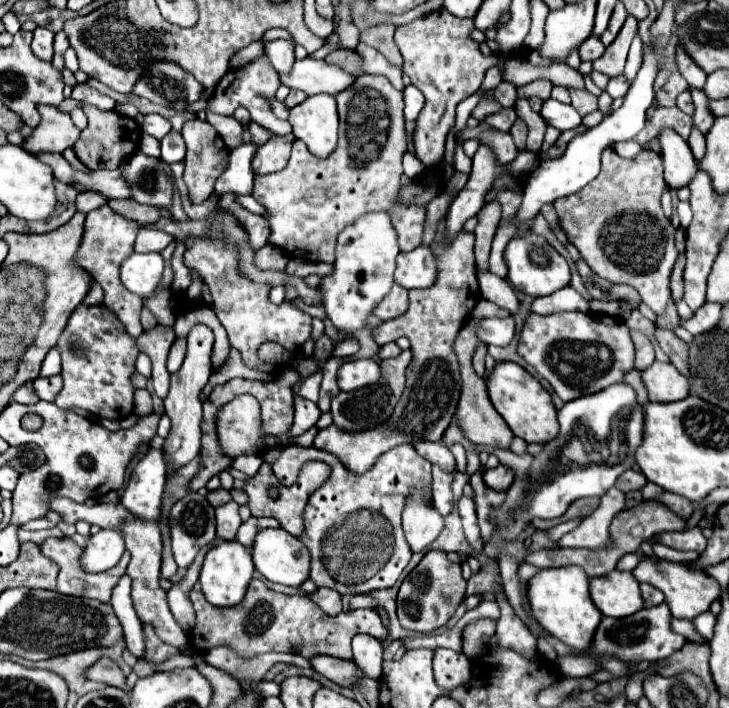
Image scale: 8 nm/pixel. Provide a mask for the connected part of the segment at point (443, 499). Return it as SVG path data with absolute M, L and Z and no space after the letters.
M437 465L433 467L433 503L443 517L447 517L453 509L451 477L447 477L447 473L443 473L443 469L439 469Z

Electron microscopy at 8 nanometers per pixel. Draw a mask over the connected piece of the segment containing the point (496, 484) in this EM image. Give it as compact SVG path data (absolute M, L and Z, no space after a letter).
M499 463L495 469L487 469L485 471L485 481L487 485L491 485L491 489L499 489L499 491L507 491L509 485L515 479L515 471L503 463Z

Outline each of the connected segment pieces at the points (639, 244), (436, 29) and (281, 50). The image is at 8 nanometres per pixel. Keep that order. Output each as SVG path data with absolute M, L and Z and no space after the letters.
M607 149L603 153L599 177L581 191L561 197L553 203L559 215L561 229L567 233L567 239L579 249L581 257L587 261L593 273L607 279L609 283L625 283L635 287L643 303L651 307L655 315L661 315L669 301L669 275L679 255L675 249L675 227L669 223L661 209L661 193L665 187L663 159L659 157L659 153L643 151L635 159L623 159L613 149Z
M437 9L425 17L415 19L409 25L401 25L395 31L395 43L405 61L403 73L411 77L411 83L421 89L427 99L415 123L417 127L413 135L417 159L425 167L437 167L443 161L447 133L455 125L457 105L479 91L485 71L499 63L497 55L485 57L479 51L479 43L469 37L473 27L473 19L451 17L451 13L445 13L445 9Z
M277 39L277 41L267 41L263 45L265 45L265 55L271 61L271 65L275 67L275 71L289 73L291 65L295 63L293 43L285 41L285 39Z

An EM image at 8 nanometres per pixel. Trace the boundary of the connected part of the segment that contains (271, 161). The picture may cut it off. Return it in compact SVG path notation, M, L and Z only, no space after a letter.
M271 137L265 145L261 145L253 157L253 173L255 175L269 175L281 171L291 155L291 145L295 137Z

